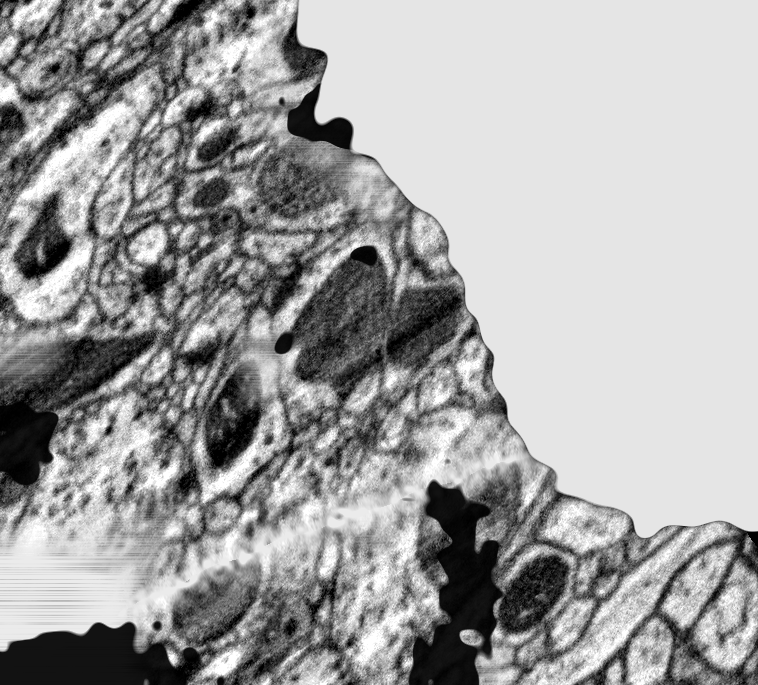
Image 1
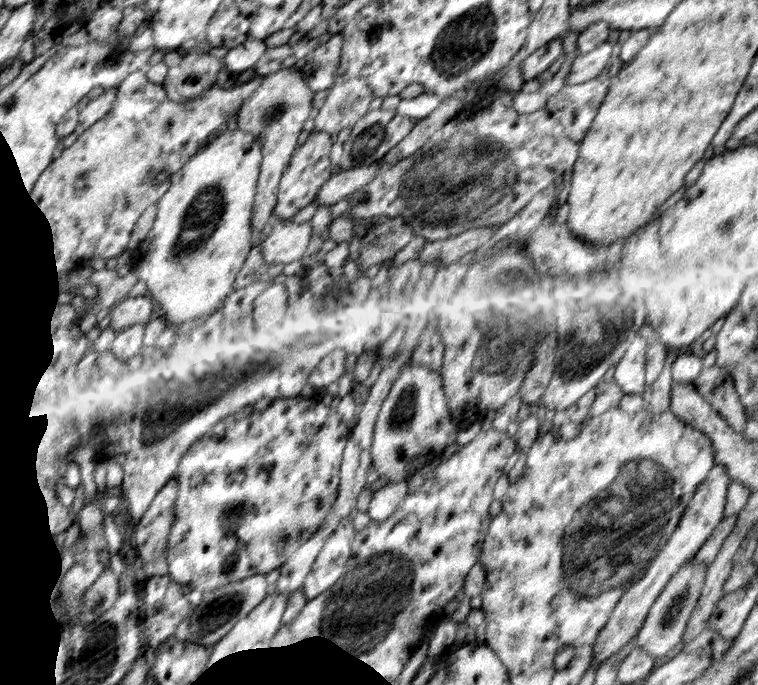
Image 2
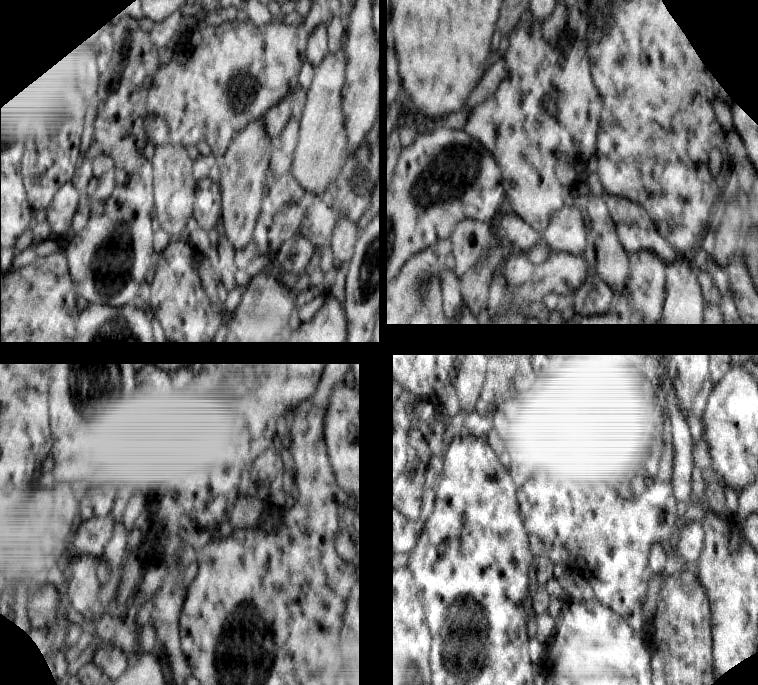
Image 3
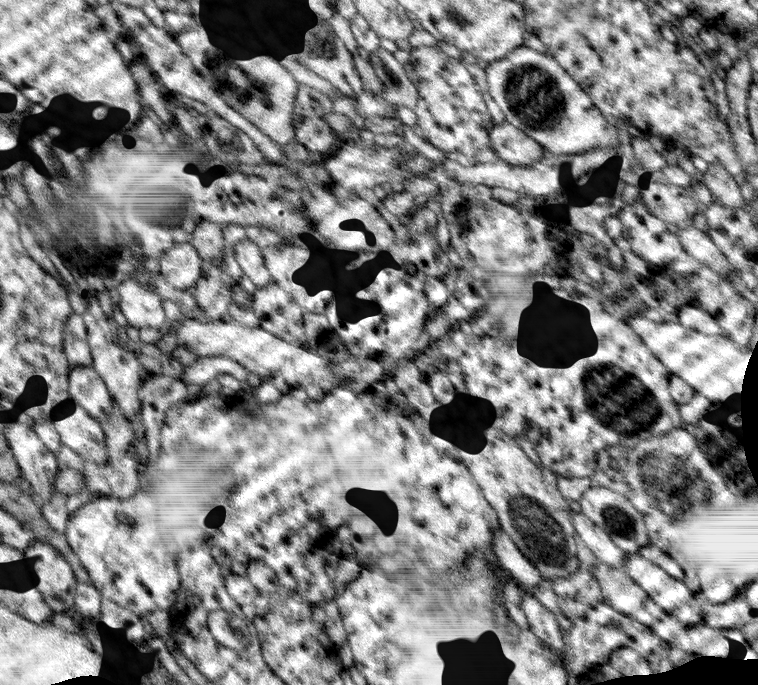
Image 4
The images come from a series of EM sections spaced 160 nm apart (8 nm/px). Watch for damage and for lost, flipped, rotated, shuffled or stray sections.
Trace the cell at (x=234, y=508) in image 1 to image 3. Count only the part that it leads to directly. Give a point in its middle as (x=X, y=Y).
(x=404, y=533)

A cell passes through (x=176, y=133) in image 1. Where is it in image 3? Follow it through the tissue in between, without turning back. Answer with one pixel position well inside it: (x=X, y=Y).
(x=180, y=302)

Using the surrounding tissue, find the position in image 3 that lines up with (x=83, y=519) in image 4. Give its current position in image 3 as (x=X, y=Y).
(x=747, y=378)

